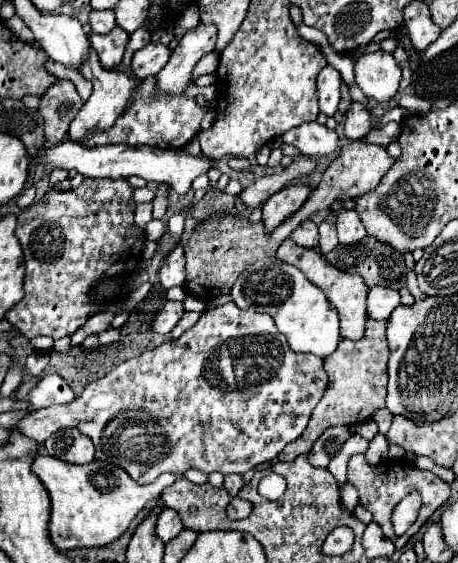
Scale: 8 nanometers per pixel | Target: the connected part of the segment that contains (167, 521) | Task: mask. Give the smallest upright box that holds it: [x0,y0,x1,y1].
[156,508,184,544]

